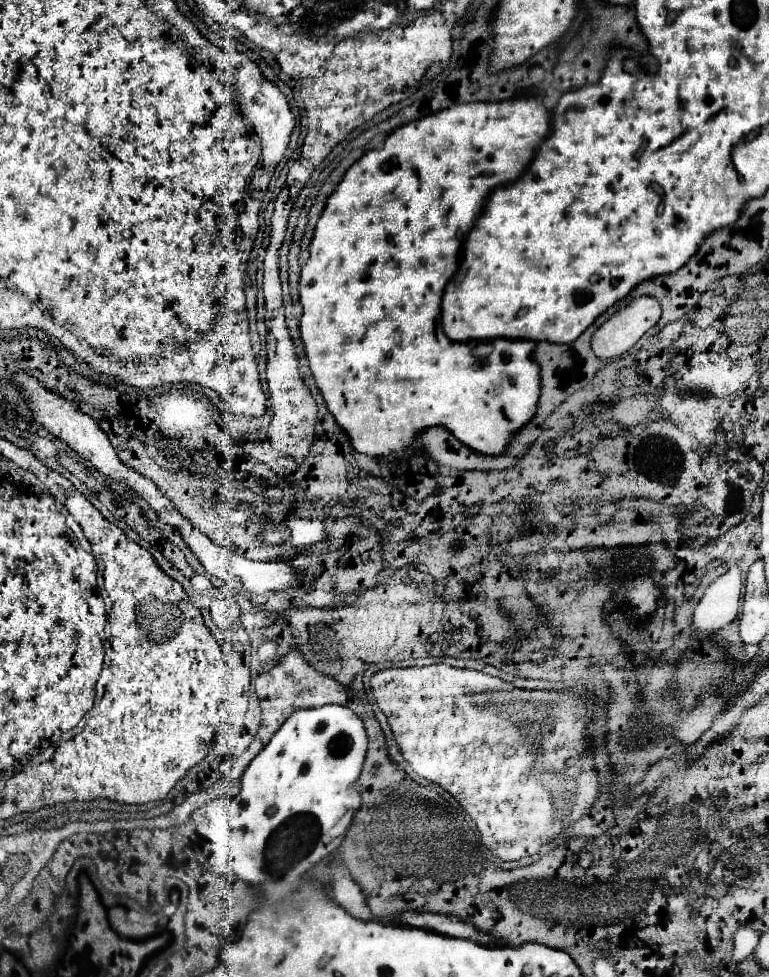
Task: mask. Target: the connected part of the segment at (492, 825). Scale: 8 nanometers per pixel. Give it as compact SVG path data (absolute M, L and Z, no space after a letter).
M444 663L436 665L426 665L426 667L390 667L382 669L372 675L370 679L370 689L374 693L374 699L380 707L380 711L388 717L394 741L400 747L402 757L412 765L412 769L428 779L446 789L448 793L454 795L454 799L462 805L462 809L474 819L478 831L482 833L482 843L502 861L518 861L522 857L530 857L540 851L540 847L548 841L552 841L556 835L560 835L564 829L568 829L574 821L580 817L588 815L594 801L600 795L600 777L594 767L594 755L586 749L586 737L584 737L584 725L586 725L586 711L592 709L596 703L588 703L586 697L572 695L568 691L562 693L552 693L552 691L522 691L522 689L512 689L506 691L506 681L498 677L490 677L482 671L474 669L456 669L448 667Z

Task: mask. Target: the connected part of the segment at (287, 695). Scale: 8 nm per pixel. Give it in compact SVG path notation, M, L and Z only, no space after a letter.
M300 651L286 653L270 671L258 675L254 689L256 689L256 695L260 699L260 707L262 707L262 723L260 723L260 731L258 731L260 743L264 743L262 739L266 735L276 733L276 729L286 721L286 717L292 711L324 707L328 703L336 703L336 705L348 703L348 695L346 695L342 683L338 683L336 679L322 675L314 667L310 667Z

